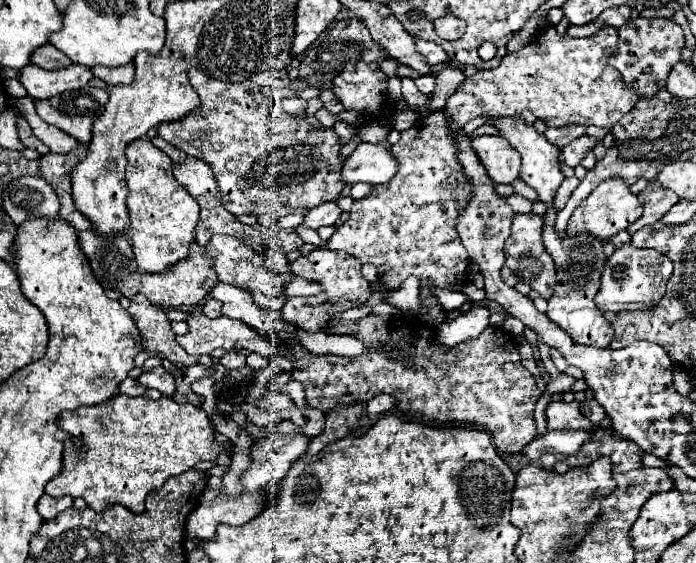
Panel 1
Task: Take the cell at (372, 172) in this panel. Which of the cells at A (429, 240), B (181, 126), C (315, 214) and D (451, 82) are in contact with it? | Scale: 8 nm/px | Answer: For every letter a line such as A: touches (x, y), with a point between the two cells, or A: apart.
A: touches (397, 167)
B: touches (340, 174)
C: apart
D: apart

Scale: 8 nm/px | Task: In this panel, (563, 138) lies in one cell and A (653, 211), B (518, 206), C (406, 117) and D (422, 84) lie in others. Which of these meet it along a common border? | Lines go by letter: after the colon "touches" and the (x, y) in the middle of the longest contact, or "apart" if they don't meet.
A: apart
B: apart
C: apart
D: apart

